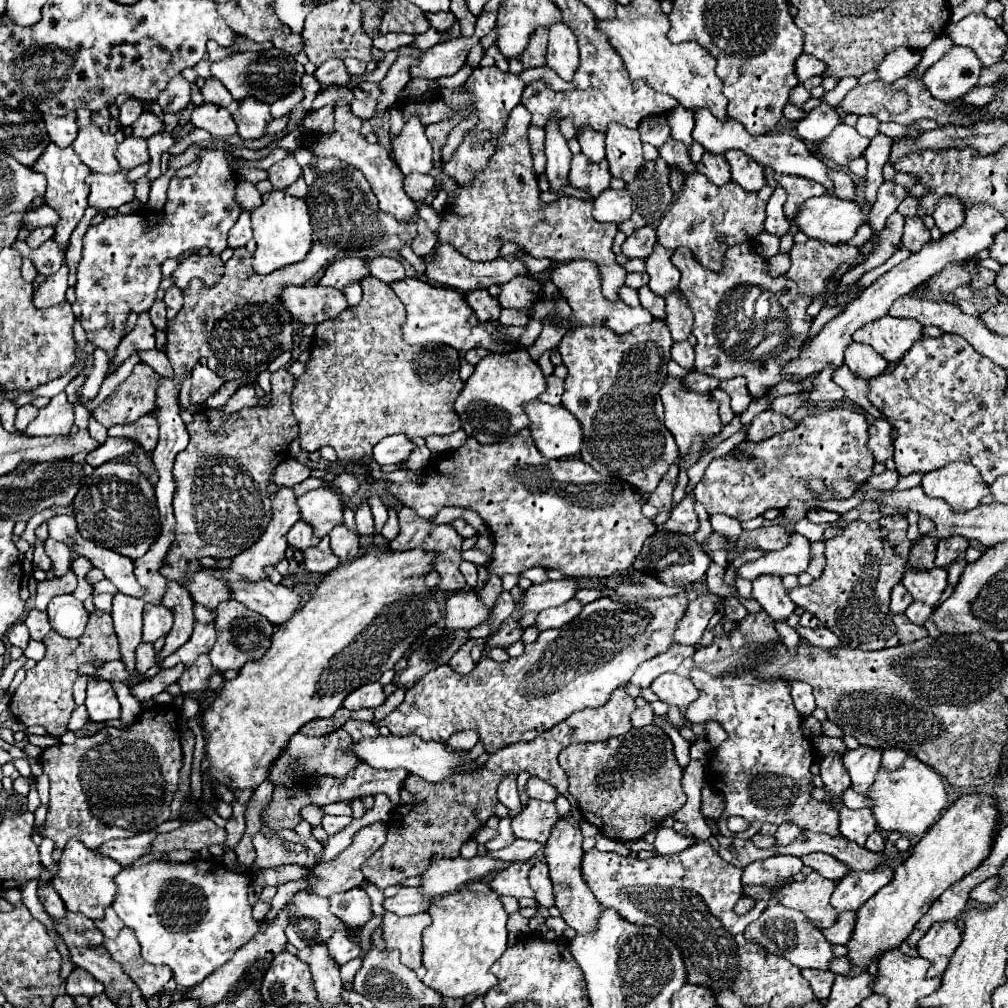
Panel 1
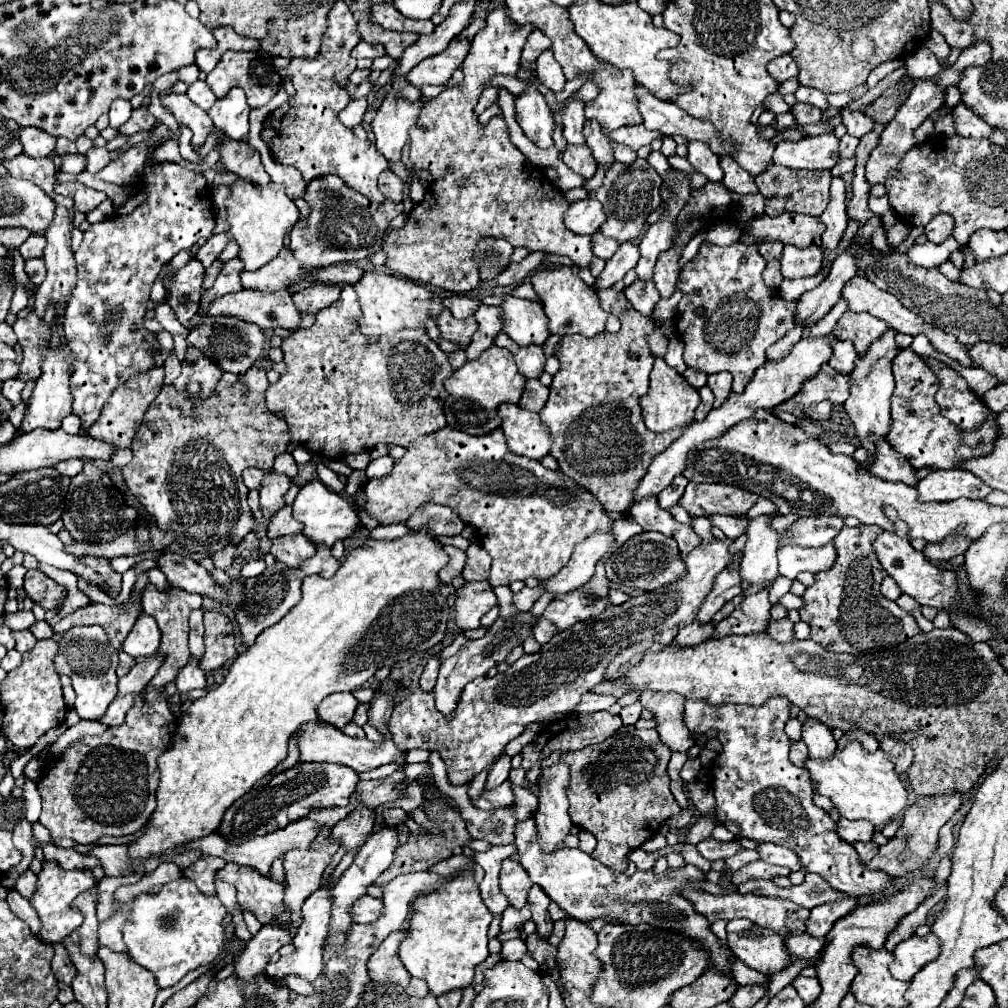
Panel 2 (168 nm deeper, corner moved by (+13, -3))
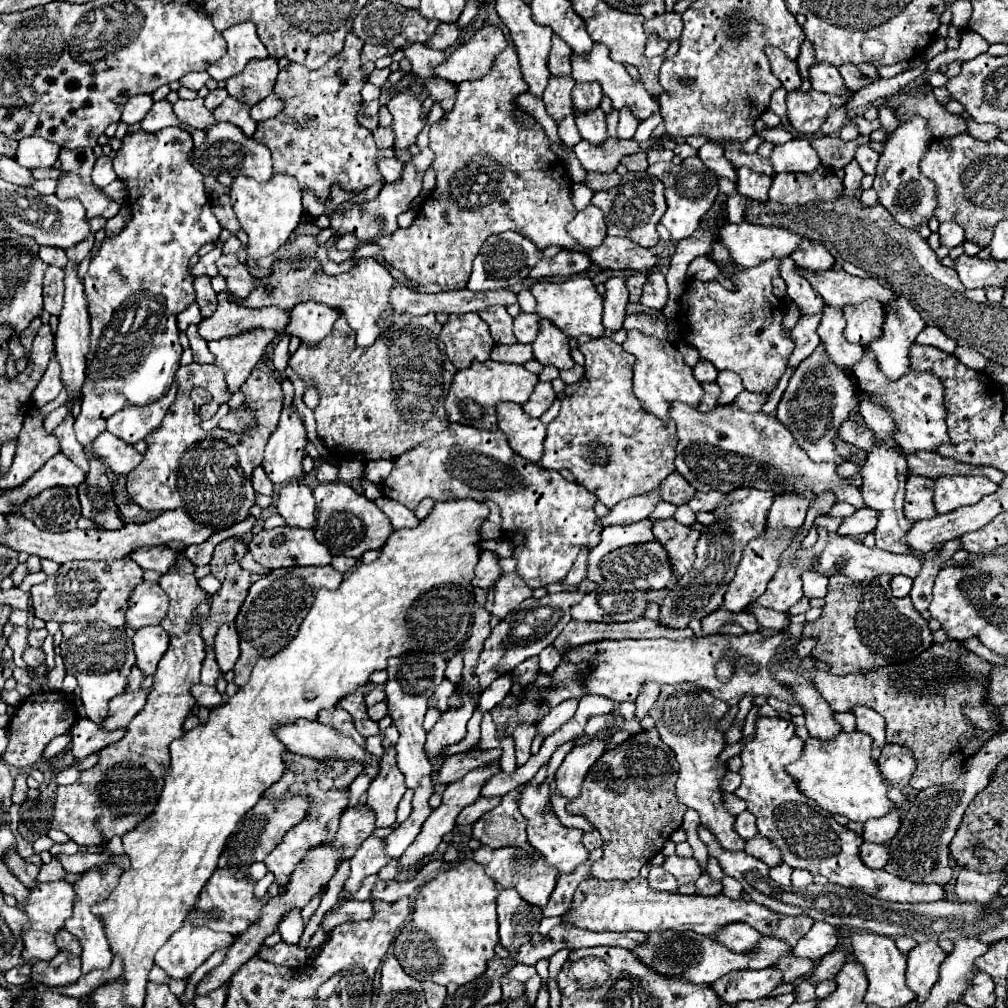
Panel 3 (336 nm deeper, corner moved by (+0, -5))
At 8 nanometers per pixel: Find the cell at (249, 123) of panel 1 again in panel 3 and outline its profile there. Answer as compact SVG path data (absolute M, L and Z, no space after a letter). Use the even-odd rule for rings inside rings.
M228 96L226 102L222 102L212 114L214 114L216 122L230 122L230 124L242 128L242 132L244 132L248 138L250 138L250 136L254 134L254 130L256 130L256 122L250 118L250 108L248 108L244 102L232 98L232 96Z

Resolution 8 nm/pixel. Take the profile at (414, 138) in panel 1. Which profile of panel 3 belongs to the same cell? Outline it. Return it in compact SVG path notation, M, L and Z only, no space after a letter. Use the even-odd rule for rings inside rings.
M402 92L388 102L388 110L394 116L394 124L392 124L392 130L396 134L394 148L402 150L412 146L416 142L418 132L424 126L420 100L414 98L410 92Z

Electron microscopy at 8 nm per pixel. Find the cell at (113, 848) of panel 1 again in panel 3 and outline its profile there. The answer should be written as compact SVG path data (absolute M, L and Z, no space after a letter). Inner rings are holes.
M56 858L50 860L50 864L40 866L40 874L36 876L36 882L50 882L50 880L60 880L66 876L66 872L60 868L60 862Z

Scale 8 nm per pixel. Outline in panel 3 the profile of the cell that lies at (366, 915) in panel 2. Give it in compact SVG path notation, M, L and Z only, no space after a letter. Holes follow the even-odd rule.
M366 900L366 902L342 902L336 910L332 910L332 914L328 914L328 918L322 920L320 926L324 926L324 930L332 930L334 926L340 926L348 920L368 920L374 916L374 908L372 908L372 902Z

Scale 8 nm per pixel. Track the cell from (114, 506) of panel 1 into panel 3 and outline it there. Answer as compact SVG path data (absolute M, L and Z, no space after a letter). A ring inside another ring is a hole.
M90 460L90 474L78 486L78 498L82 504L82 516L92 518L104 530L118 530L124 526L114 504L106 468L100 460Z

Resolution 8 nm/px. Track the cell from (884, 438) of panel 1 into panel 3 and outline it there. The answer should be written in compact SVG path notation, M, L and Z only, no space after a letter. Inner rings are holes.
M910 472L908 482L906 482L904 516L912 522L938 516L934 502L932 502L932 494L934 494L934 480L924 478L924 476L916 476Z

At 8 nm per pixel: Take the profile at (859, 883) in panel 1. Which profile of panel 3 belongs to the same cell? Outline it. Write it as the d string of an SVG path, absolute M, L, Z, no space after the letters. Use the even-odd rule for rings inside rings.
M814 922L812 930L794 946L792 954L800 954L800 958L812 958L812 962L820 962L826 954L830 954L836 946L836 928L826 922Z

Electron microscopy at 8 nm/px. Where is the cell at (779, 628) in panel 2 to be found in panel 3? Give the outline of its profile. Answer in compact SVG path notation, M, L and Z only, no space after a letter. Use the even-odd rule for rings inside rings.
M750 604L748 608L746 608L748 612L752 612L754 616L756 616L756 620L758 620L758 624L762 626L762 628L774 628L774 630L782 630L784 628L784 614L780 614L780 612L774 612L772 608L762 608L762 606L756 606L756 604Z

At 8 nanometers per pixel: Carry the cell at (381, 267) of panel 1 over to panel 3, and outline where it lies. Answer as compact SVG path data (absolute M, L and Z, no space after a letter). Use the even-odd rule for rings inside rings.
M228 254L218 258L216 262L218 274L226 280L228 290L240 298L246 298L254 288L256 288L256 278L248 274L248 268L242 266L234 254Z

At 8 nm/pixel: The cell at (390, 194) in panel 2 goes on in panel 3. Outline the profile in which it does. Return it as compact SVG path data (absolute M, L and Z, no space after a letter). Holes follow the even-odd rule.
M384 158L384 160L380 160L378 166L380 166L380 174L384 174L384 180L388 184L396 182L402 174L402 168L404 168L404 164L398 158Z

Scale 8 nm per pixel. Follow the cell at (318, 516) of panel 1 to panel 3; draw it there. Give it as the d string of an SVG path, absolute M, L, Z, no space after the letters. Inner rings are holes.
M342 482L318 484L314 488L316 500L316 540L324 544L332 556L352 556L360 558L366 550L378 550L386 544L388 536L394 532L390 518L364 494L358 494L354 488Z

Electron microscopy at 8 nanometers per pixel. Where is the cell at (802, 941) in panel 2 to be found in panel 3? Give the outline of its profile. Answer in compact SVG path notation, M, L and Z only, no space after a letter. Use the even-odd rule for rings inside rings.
M784 956L778 960L776 968L780 968L784 972L784 982L792 982L796 978L802 978L806 976L812 968L814 968L814 962L808 960L808 958L794 958L794 956Z

